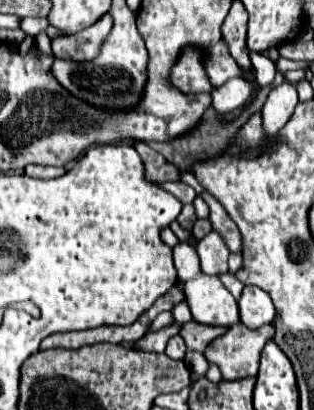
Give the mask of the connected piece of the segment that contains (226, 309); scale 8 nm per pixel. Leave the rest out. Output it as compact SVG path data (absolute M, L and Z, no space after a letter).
M182 243L182 245L176 245L174 255L180 255L174 259L174 267L178 271L178 281L184 285L184 295L186 295L186 303L190 307L192 319L202 325L222 325L222 327L228 327L228 325L234 325L236 321L240 321L236 299L220 283L218 277L208 277L200 271L200 261L198 261L196 249L190 247L188 243Z

